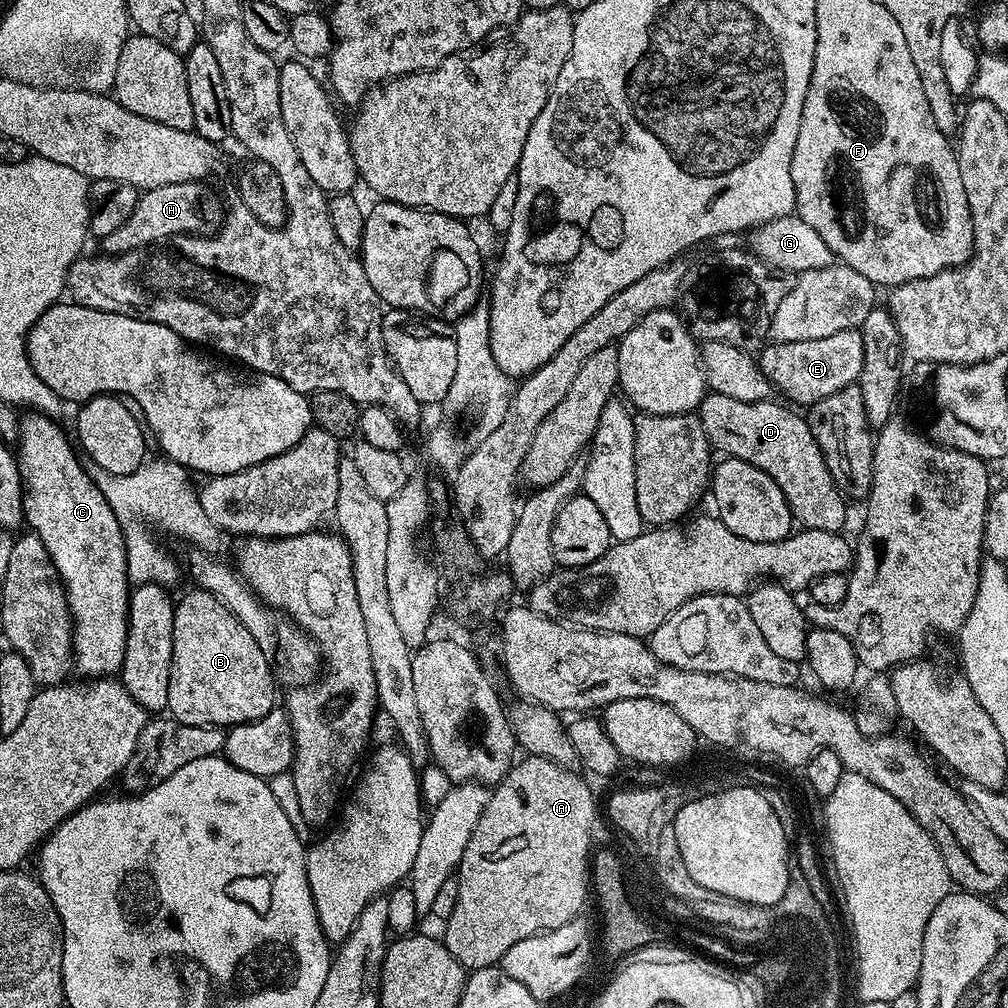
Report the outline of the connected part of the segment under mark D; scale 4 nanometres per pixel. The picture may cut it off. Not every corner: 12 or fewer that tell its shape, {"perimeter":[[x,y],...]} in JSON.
{"perimeter":[[709,391],[709,445],[762,470],[801,529],[839,533],[845,497],[807,419]]}

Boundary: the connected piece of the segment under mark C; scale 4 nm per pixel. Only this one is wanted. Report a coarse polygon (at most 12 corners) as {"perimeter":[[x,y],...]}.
{"perimeter":[[53,417],[19,419],[24,519],[72,615],[74,668],[119,673],[127,546]]}

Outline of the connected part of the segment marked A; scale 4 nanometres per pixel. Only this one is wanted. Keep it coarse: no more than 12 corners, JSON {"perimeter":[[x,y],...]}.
{"perimeter":[[525,755],[466,842],[444,944],[466,970],[577,919],[596,800]]}

